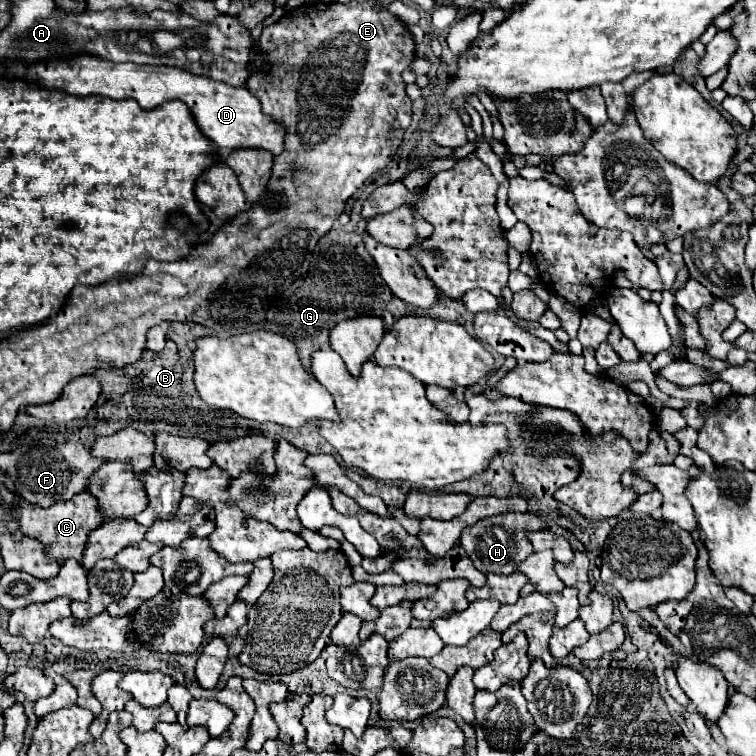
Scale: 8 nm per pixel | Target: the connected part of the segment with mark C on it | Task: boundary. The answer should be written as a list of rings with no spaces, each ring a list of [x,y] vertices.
[[[1,487],[1,501],[3,501],[3,507],[13,511],[13,517],[19,521],[19,527],[23,529],[23,533],[39,539],[47,547],[49,557],[53,557],[53,559],[77,559],[77,561],[81,561],[83,549],[87,547],[89,533],[93,529],[97,529],[101,523],[105,523],[103,515],[99,513],[99,505],[97,505],[95,497],[91,497],[91,493],[87,493],[87,491],[77,493],[69,501],[63,501],[63,503],[53,505],[49,509],[43,509],[39,505],[23,501],[21,497],[9,493],[5,487]]]

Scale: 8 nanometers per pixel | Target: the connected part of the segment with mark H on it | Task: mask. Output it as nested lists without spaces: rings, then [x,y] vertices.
[[[505,513],[497,519],[483,519],[461,533],[461,545],[475,563],[475,567],[483,573],[495,575],[511,575],[517,571],[519,561],[525,561],[533,553],[533,545],[527,539],[527,531],[545,529],[545,521],[541,521],[535,513]]]

